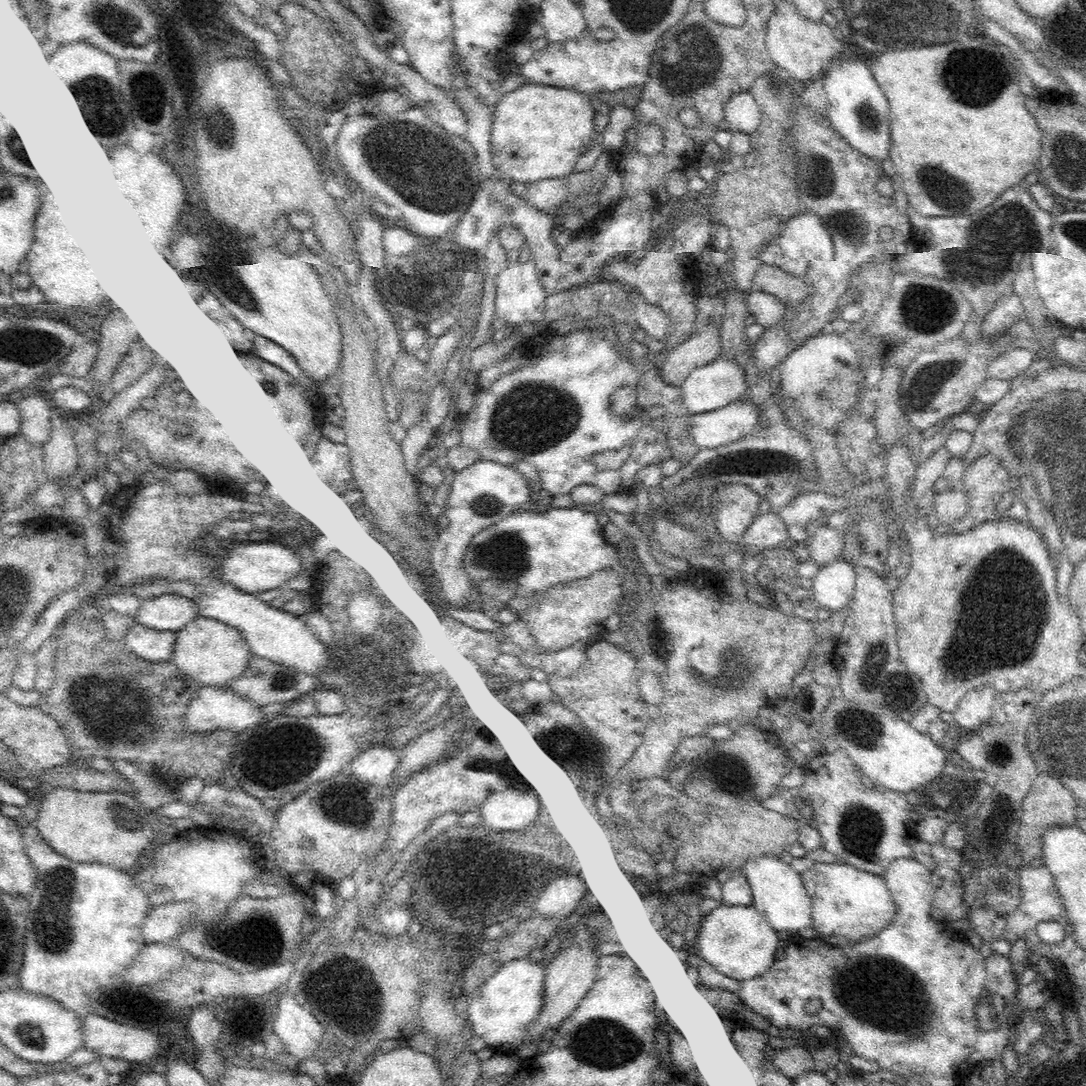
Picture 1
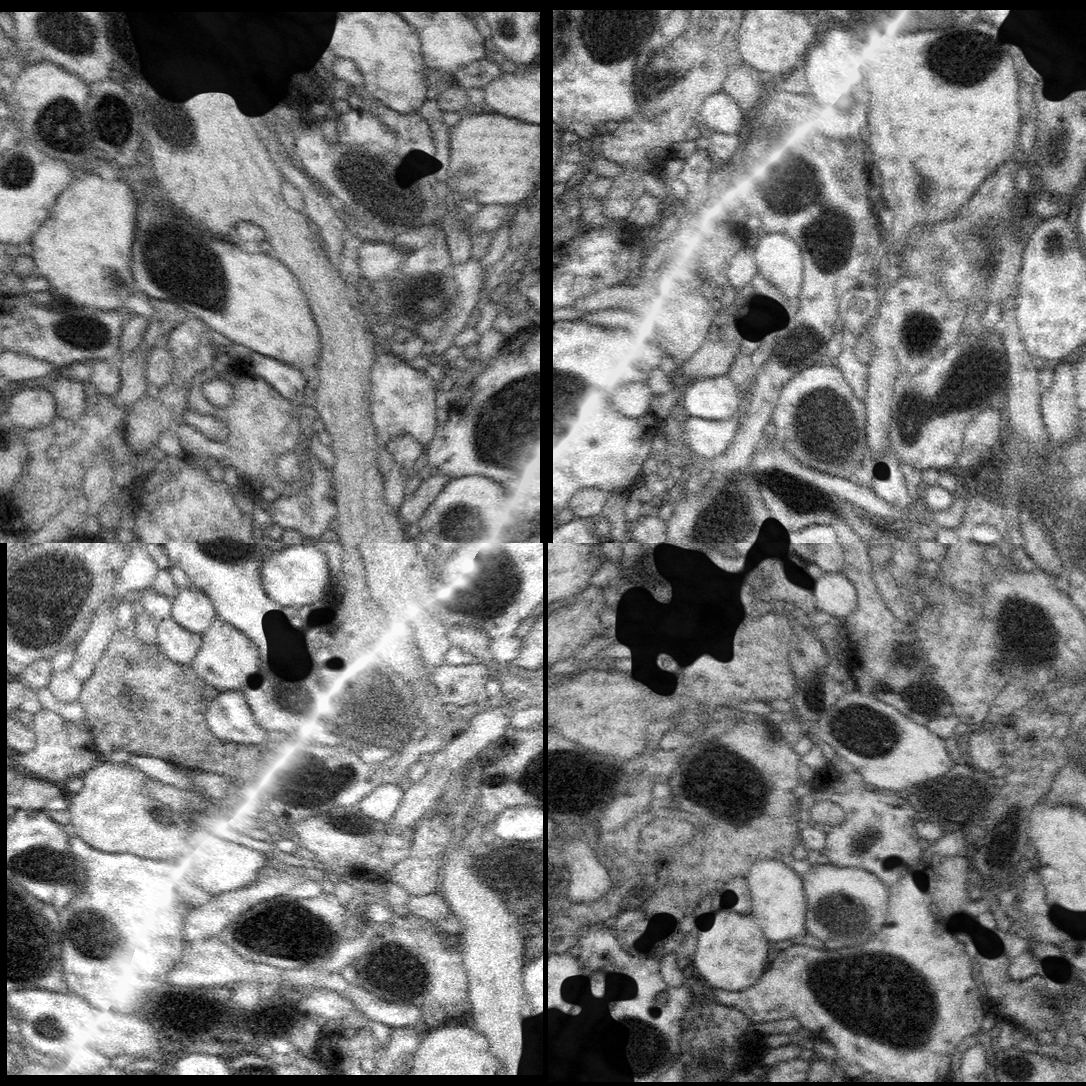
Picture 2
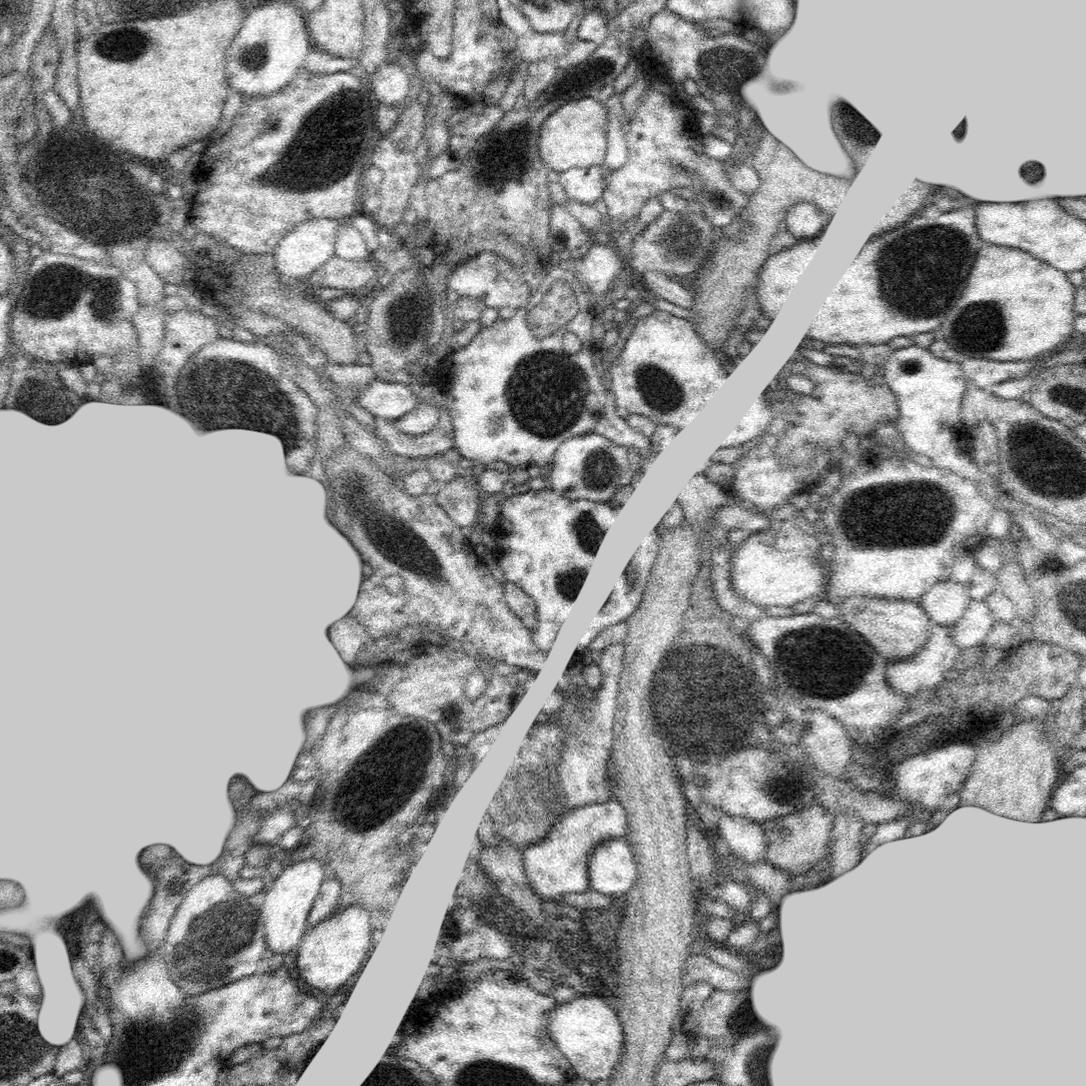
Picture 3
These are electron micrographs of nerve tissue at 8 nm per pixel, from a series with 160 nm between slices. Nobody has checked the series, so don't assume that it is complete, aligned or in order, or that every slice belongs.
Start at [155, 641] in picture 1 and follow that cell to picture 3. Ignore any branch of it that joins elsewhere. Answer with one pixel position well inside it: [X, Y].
[968, 633]

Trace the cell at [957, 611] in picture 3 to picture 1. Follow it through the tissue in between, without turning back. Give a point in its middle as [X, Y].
[167, 613]

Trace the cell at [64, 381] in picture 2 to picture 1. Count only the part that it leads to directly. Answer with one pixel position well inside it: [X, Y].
[35, 411]

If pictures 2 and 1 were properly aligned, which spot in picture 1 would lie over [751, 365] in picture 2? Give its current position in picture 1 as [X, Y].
[745, 351]

